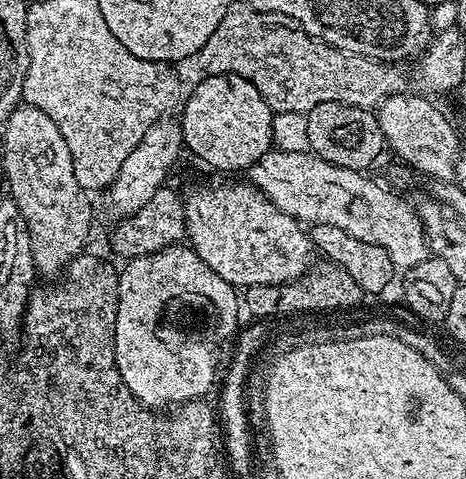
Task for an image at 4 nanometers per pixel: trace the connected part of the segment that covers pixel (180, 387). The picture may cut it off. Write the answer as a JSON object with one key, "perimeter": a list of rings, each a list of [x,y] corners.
{"perimeter":[[[184,243],[172,244],[170,248],[164,248],[146,256],[137,256],[124,266],[126,268],[122,267],[119,272],[121,281],[117,291],[119,302],[117,303],[117,317],[115,318],[115,362],[127,390],[131,390],[131,394],[138,402],[154,410],[169,410],[178,404],[186,404],[188,400],[200,400],[208,397],[210,395],[208,392],[212,388],[214,391],[219,380],[217,359],[221,356],[221,347],[225,343],[228,345],[234,339],[239,328],[239,323],[237,324],[238,289],[234,288],[232,284],[223,282],[223,278],[219,278],[219,274],[215,274],[215,270],[211,270],[211,266],[207,266],[207,262],[203,262],[203,258],[199,258],[199,254],[195,254],[192,247],[186,246]]]}

